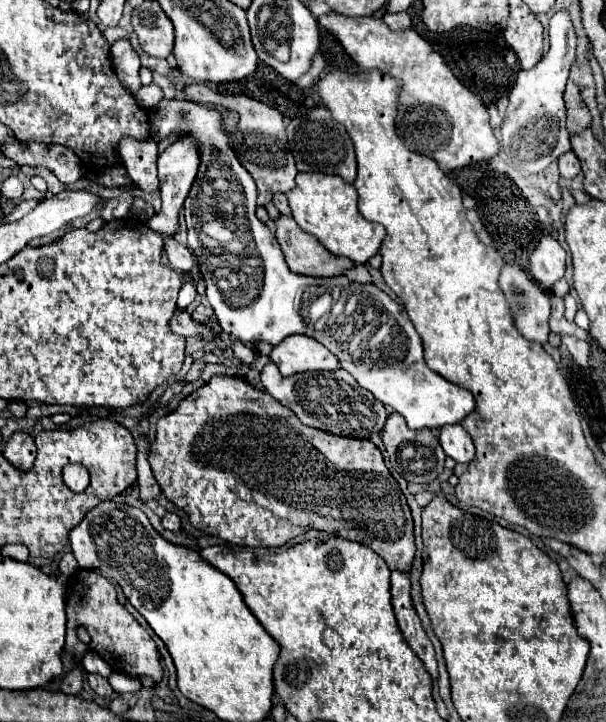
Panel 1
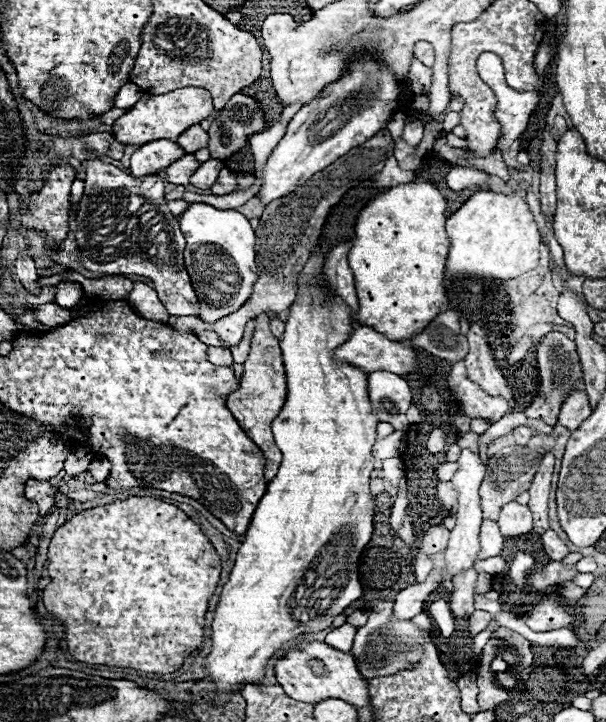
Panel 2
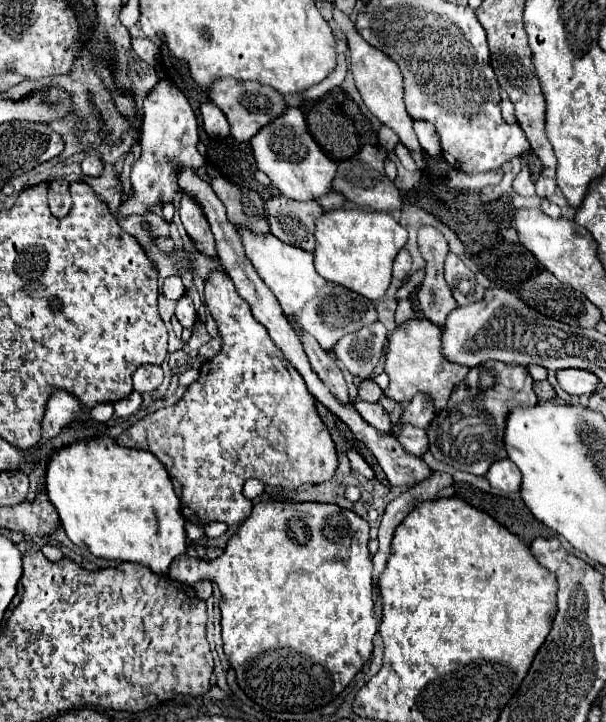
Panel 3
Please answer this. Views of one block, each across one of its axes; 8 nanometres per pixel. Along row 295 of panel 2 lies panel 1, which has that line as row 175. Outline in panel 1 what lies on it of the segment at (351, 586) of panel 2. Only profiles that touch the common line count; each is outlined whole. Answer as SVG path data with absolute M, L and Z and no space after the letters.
M302 172L296 176L296 186L286 194L292 208L292 216L298 226L314 236L330 254L346 256L356 264L366 264L378 254L384 240L384 226L368 222L358 210L358 192L352 184L346 184L338 176L328 176L322 172Z

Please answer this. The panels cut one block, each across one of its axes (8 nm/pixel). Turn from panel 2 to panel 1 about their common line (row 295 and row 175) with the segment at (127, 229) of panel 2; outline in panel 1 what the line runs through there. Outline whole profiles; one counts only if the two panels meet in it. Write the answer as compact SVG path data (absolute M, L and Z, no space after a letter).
M176 140L158 158L158 180L160 180L160 192L162 192L162 210L158 216L152 216L148 220L148 226L166 236L174 236L178 232L178 212L190 192L190 186L198 172L198 150L194 148L194 140Z

